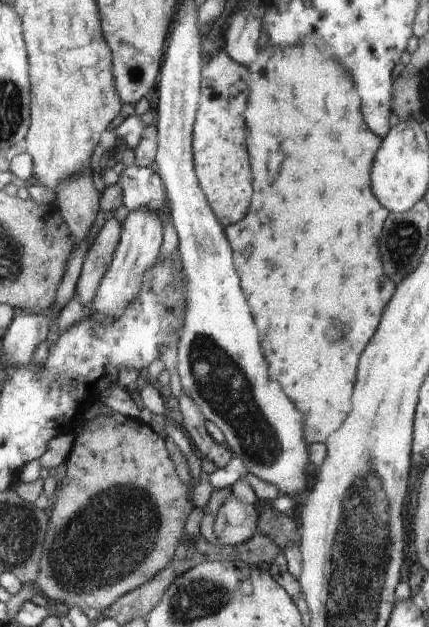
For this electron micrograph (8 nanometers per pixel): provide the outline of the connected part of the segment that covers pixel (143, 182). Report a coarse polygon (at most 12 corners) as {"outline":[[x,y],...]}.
{"outline":[[126,167],[118,185],[127,210],[153,209],[169,221],[159,174]]}

